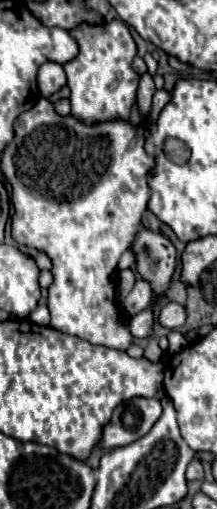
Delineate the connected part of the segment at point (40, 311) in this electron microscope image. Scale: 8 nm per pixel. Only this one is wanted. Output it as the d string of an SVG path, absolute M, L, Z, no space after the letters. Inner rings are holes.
M40 304L40 306L32 312L30 320L32 320L32 322L36 322L36 324L42 324L42 326L48 326L48 320L50 320L48 306L46 306L46 304Z

